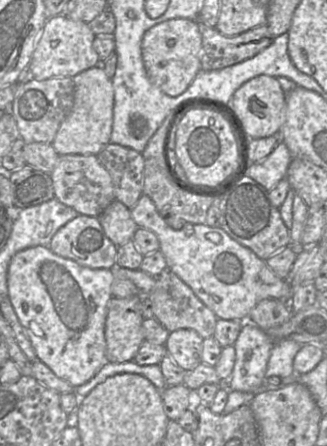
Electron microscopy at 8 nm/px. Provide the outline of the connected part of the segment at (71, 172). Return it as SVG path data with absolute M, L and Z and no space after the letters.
M59 155L50 177L55 198L79 215L99 217L115 200L112 178L97 155Z

